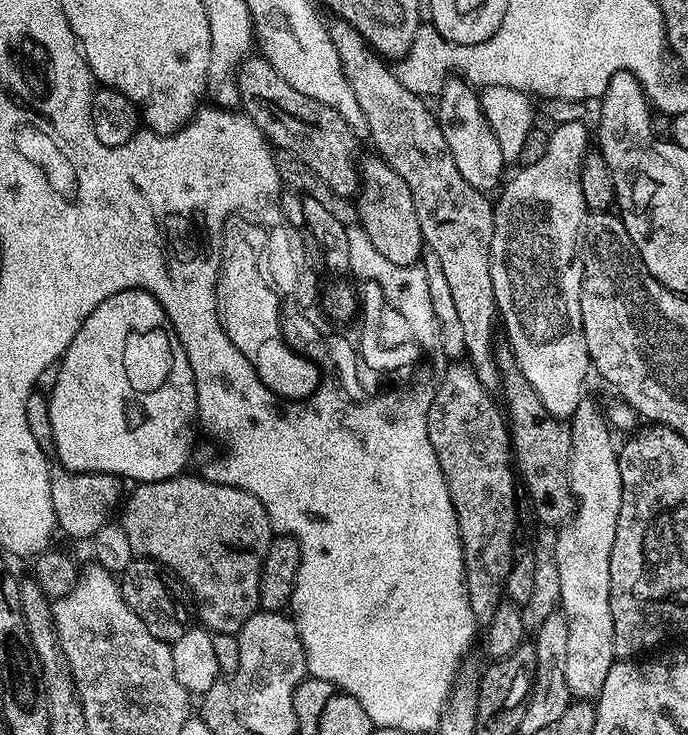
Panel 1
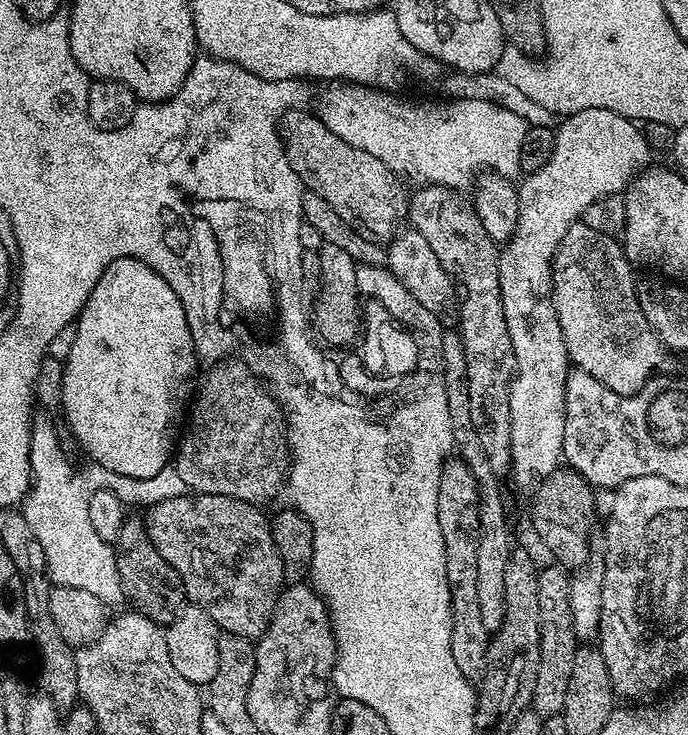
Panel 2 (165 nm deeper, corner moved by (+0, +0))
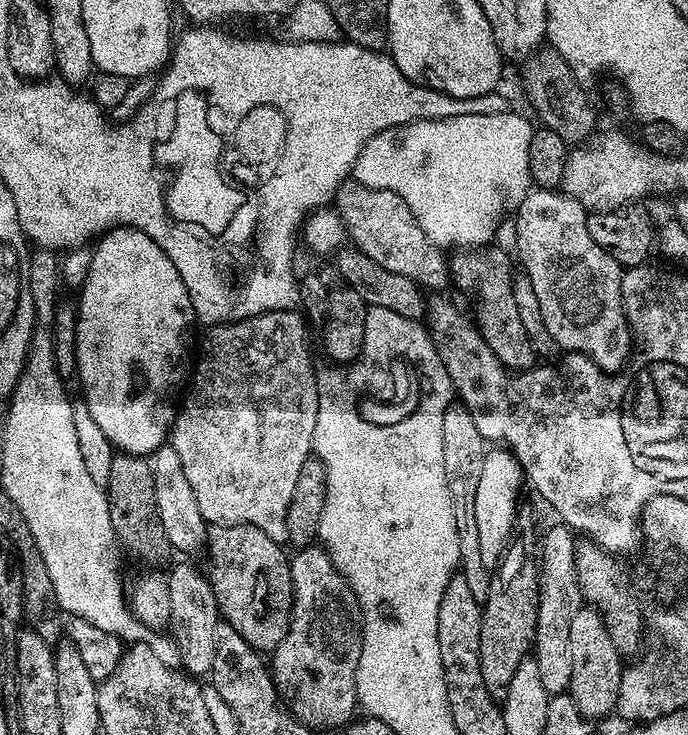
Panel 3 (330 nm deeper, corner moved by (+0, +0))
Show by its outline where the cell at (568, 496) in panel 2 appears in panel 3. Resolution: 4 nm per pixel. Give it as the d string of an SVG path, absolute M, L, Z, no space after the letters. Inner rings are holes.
M577 539L574 566L578 574L581 597L600 613L606 622L610 642L614 642L621 657L632 658L637 655L635 652L640 648L640 635L646 632L646 617L641 597L634 587L633 577L631 580L619 563L623 564L613 553L607 552L602 546L595 544L593 540Z

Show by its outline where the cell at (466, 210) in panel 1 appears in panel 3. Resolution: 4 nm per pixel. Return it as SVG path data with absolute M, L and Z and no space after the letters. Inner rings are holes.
M460 250L450 260L450 280L464 292L476 295L474 323L480 329L489 353L498 358L504 367L514 372L526 372L537 363L538 357L518 314L514 302L512 281L514 271L508 264L495 264L484 250Z

